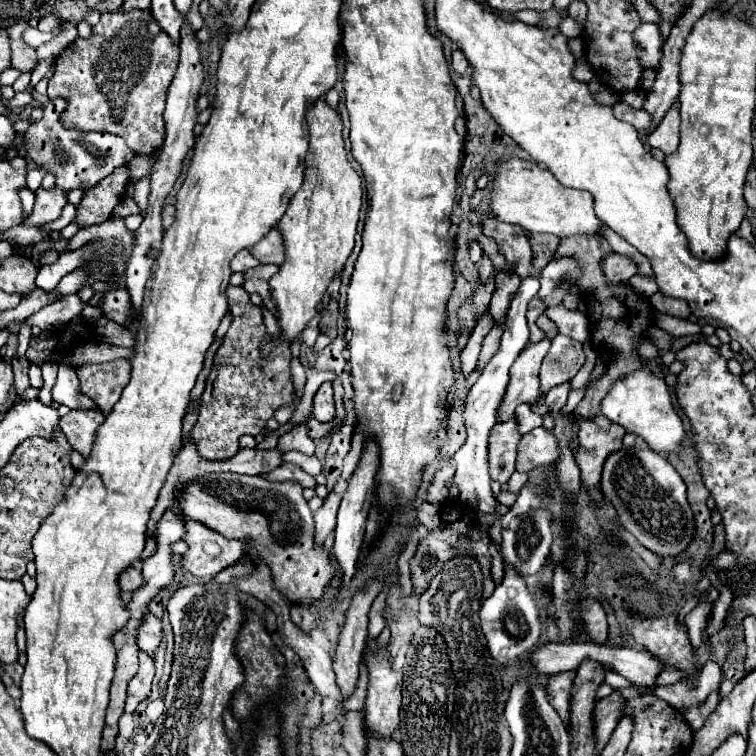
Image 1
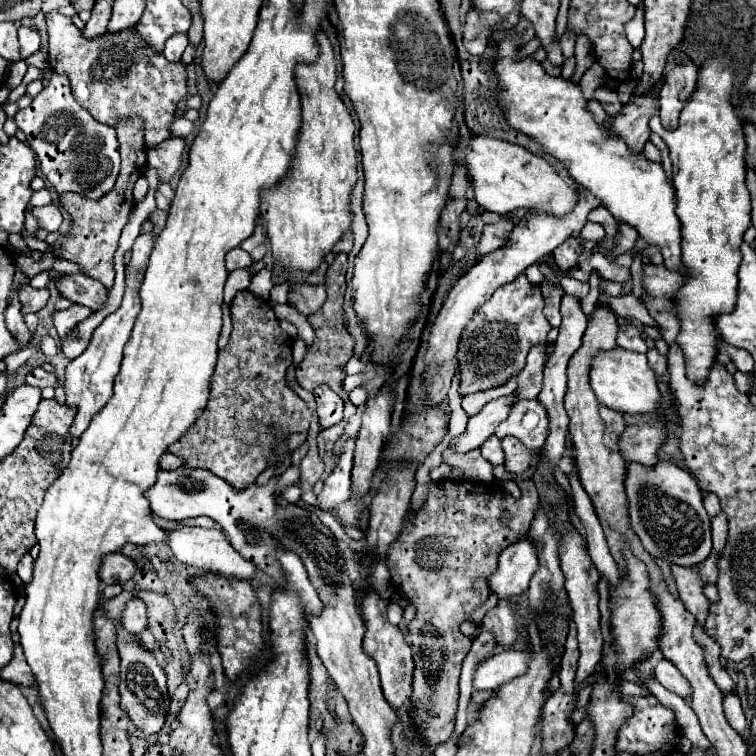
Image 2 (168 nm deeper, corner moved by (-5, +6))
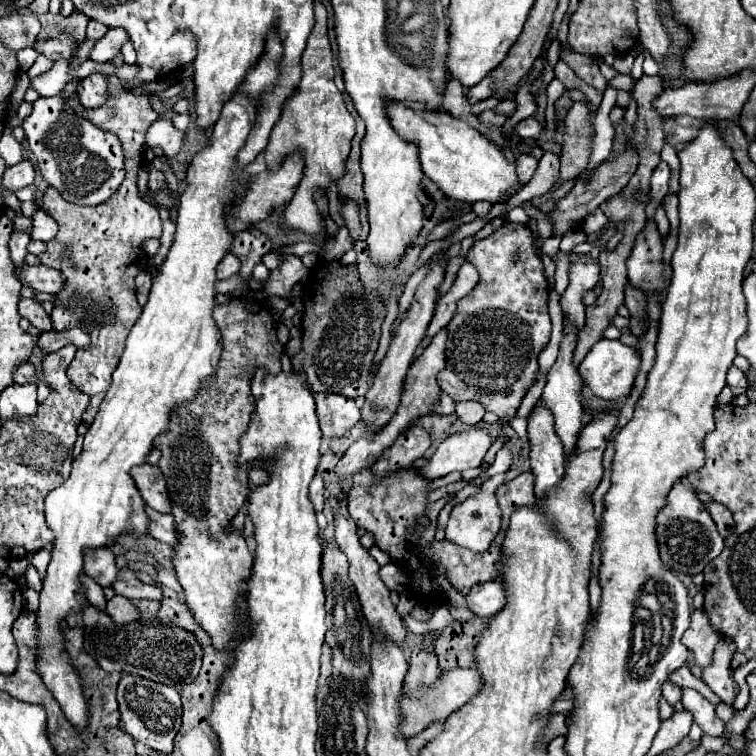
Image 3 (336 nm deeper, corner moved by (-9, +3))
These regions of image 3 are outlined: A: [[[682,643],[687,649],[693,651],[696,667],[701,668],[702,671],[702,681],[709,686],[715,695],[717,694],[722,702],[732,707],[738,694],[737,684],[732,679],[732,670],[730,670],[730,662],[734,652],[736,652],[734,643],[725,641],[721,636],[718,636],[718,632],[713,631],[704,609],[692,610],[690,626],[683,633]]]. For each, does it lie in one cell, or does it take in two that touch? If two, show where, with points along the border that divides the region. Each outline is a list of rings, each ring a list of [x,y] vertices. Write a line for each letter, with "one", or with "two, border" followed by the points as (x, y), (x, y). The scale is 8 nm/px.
A: two, border (721, 638), (715, 646), (711, 662), (701, 668)

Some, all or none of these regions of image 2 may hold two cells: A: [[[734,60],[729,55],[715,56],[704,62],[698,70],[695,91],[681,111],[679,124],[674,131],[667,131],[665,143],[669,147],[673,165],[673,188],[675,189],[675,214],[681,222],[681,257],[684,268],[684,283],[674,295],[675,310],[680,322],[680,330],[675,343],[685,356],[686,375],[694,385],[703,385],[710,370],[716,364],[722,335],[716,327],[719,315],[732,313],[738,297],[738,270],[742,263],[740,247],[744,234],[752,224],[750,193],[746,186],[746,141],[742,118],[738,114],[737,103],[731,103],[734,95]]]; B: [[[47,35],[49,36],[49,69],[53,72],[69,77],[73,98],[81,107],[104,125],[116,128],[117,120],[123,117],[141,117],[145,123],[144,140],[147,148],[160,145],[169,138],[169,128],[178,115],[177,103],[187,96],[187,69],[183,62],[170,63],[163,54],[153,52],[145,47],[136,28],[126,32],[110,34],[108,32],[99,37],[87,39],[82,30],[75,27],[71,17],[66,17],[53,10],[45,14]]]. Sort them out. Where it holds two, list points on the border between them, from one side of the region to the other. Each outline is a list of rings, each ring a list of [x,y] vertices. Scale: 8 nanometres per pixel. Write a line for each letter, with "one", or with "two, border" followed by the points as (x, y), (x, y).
A: one
B: one

